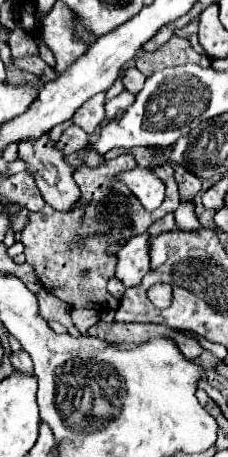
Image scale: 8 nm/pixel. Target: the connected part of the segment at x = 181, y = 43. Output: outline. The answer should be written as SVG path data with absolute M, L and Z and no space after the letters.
M173 36L165 46L161 46L161 50L153 52L153 54L141 54L135 60L135 66L145 74L153 74L157 68L167 68L167 66L179 66L179 64L199 64L199 66L211 66L211 60L199 52L195 52L191 48L191 42L187 38L179 38Z

